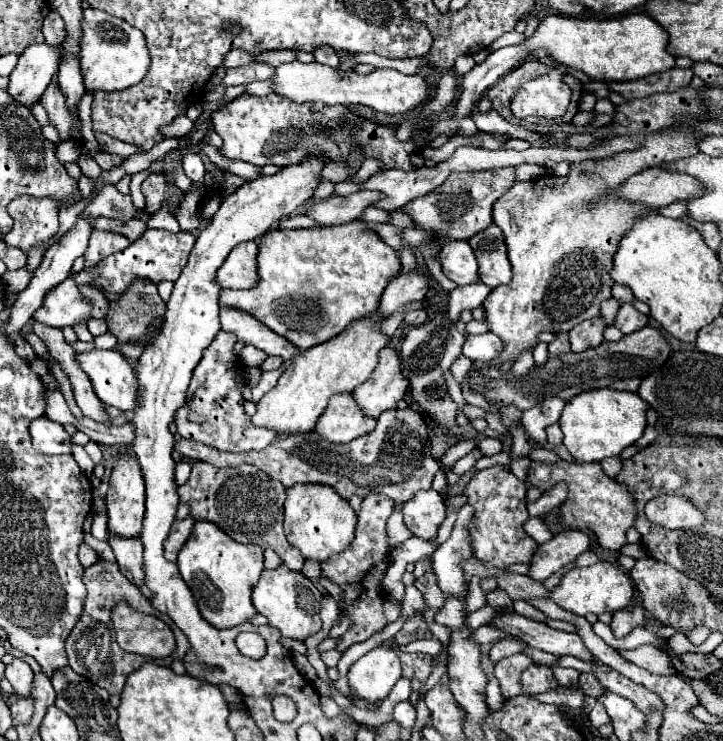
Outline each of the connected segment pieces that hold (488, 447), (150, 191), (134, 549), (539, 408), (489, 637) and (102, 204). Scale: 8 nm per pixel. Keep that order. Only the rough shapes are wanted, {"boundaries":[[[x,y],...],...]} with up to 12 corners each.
{"boundaries":[[[496,438],[480,441],[479,449],[484,456],[492,456],[502,450]],[[150,174],[142,182],[146,210],[160,208],[166,182],[164,174]],[[110,536],[120,572],[144,584],[142,542]],[[560,398],[526,410],[522,416],[528,434],[542,438],[546,426],[558,422]],[[480,626],[474,630],[478,644],[494,644],[508,638],[502,630],[492,626]],[[104,186],[86,216],[132,220],[136,208],[116,186]]]}

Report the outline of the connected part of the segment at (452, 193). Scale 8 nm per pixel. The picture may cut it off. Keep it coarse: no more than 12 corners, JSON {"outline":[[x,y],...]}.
{"outline":[[514,166],[450,174],[409,202],[440,242],[488,228]]}

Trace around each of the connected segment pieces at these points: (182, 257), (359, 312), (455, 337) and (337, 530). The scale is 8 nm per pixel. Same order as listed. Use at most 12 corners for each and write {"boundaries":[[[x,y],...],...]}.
{"boundaries":[[[146,230],[78,286],[122,294],[134,280],[178,280],[196,236]],[[366,222],[270,230],[220,292],[298,350],[368,316],[398,254]],[[430,304],[402,342],[414,408],[438,424],[432,454],[450,448],[456,404],[442,372],[466,338]],[[322,484],[286,488],[284,532],[318,562],[354,540],[348,500]]]}

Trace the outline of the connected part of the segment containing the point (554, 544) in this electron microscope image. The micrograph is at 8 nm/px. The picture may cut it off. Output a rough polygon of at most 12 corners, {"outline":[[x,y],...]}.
{"outline":[[564,530],[538,546],[528,576],[544,582],[590,548],[582,530]]}

